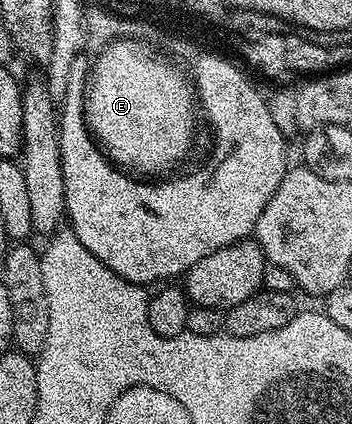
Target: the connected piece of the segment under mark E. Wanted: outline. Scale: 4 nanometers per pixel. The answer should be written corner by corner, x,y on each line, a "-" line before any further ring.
115,40
93,60
84,95
87,128
110,161
128,171
162,173
188,151
194,135
194,95
172,69
152,63
132,41

